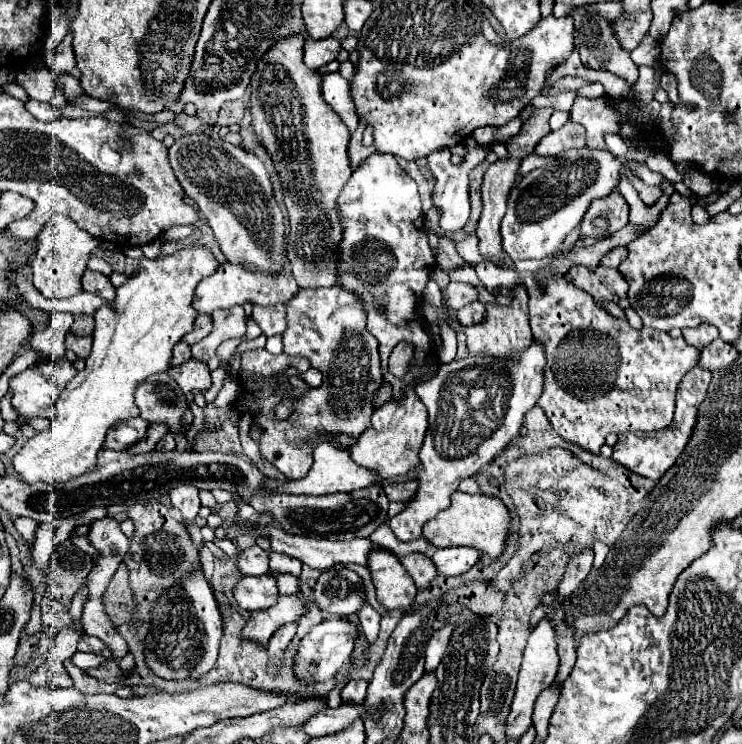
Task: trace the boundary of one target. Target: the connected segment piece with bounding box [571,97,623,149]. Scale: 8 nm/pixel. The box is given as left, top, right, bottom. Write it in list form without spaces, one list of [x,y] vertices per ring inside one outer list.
[[[607,97],[601,99],[575,99],[571,107],[571,119],[585,125],[587,129],[587,145],[595,149],[603,149],[603,135],[617,133],[623,123],[615,109],[607,103]]]

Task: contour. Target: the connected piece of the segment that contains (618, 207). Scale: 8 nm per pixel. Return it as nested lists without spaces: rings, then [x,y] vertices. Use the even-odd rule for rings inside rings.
[[[611,193],[605,199],[595,199],[587,209],[579,227],[581,237],[605,239],[629,223],[629,205],[621,193]]]

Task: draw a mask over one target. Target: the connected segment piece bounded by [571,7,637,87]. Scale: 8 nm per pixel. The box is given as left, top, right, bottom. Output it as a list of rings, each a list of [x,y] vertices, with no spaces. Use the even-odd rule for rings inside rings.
[[[577,7],[571,17],[575,19],[575,47],[581,53],[581,61],[585,65],[589,65],[591,69],[607,69],[613,75],[625,79],[629,83],[629,87],[633,87],[637,83],[637,65],[631,61],[629,53],[621,49],[619,41],[615,39],[609,21],[603,17],[597,17],[595,13],[585,13],[581,7]],[[595,17],[595,19],[593,19]]]

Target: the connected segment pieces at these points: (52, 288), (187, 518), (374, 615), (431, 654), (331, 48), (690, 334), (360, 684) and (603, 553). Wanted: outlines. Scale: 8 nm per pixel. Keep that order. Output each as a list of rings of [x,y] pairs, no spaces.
[[[53,215],[51,221],[39,233],[37,251],[31,259],[35,289],[39,289],[47,299],[69,299],[81,293],[81,275],[97,243],[99,241],[93,235],[77,227],[77,223],[73,223],[71,219],[63,215]]]
[[[179,485],[175,489],[171,489],[171,503],[175,509],[181,511],[181,519],[183,519],[183,525],[189,527],[193,525],[197,513],[199,513],[199,491],[191,485]]]
[[[365,602],[358,617],[367,641],[373,643],[379,633],[381,616],[368,602]]]
[[[445,623],[445,627],[435,631],[433,637],[429,639],[429,643],[425,647],[425,671],[435,671],[437,665],[441,663],[441,657],[443,657],[445,649],[447,649],[451,631],[453,631],[453,625]]]
[[[309,37],[305,43],[303,61],[311,69],[319,69],[319,67],[327,65],[329,61],[337,59],[339,51],[341,51],[341,45],[339,45],[339,39],[335,39],[335,37],[331,37],[331,39],[311,39]]]
[[[705,323],[705,325],[699,325],[699,327],[687,327],[687,329],[683,329],[683,337],[685,337],[685,341],[689,345],[693,345],[697,349],[703,349],[713,339],[719,337],[719,331],[715,327],[711,327],[711,325]]]
[[[359,679],[359,681],[349,681],[343,689],[341,689],[341,697],[345,703],[363,703],[365,701],[365,691],[367,691],[369,681]]]
[[[596,541],[593,546],[593,552],[594,552],[593,567],[597,569],[603,565],[607,557],[607,554],[609,553],[609,548],[604,543]]]

